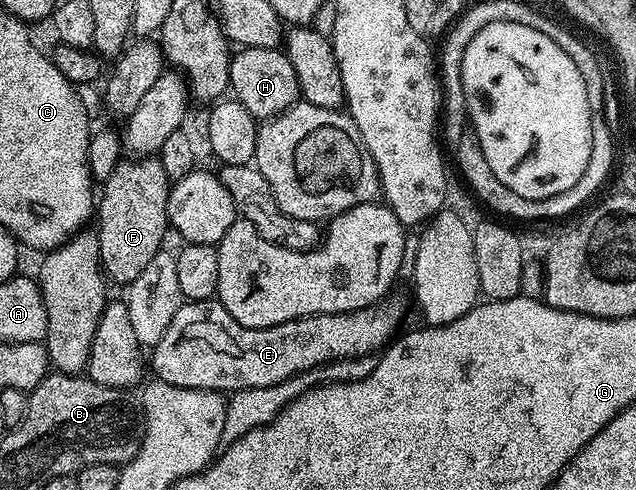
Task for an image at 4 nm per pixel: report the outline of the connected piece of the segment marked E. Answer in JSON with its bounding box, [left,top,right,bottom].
[148,299,402,395]

